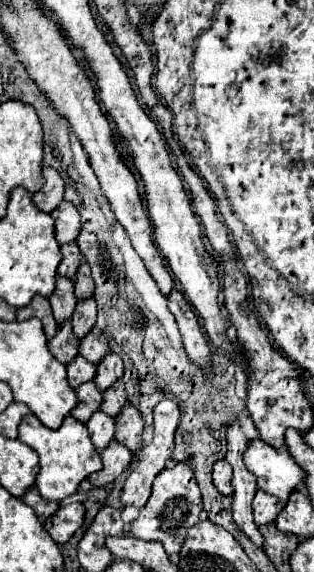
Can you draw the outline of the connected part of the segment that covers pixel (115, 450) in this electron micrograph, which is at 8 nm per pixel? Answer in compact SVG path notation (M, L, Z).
M113 439L113 443L109 443L109 447L105 447L105 451L101 453L103 459L103 469L89 475L87 481L93 487L105 487L109 483L113 483L127 467L129 467L129 459L131 459L131 451L127 447L123 447L121 443L117 443Z

